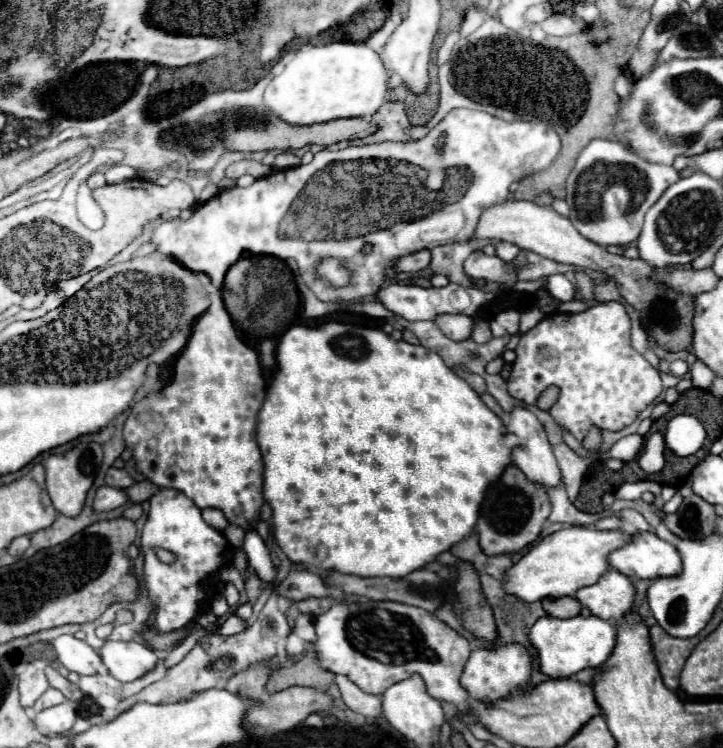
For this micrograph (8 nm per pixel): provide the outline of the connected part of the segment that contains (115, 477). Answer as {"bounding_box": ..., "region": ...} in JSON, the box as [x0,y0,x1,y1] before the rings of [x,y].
{"bounding_box":[105,468,133,488],"region":[[[109,468],[107,470],[107,476],[105,476],[105,484],[107,486],[113,486],[113,488],[129,488],[133,484],[131,476],[125,472],[125,470],[117,470],[117,468]]]}

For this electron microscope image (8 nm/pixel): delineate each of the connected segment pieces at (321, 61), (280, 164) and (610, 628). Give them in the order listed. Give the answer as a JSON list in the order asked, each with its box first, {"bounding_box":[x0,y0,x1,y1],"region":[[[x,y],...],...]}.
[{"bounding_box":[265,28,389,124],"region":[[[382,28],[370,35],[365,42],[338,41],[325,44],[325,46],[305,46],[301,52],[285,66],[285,70],[275,76],[269,86],[265,88],[265,104],[273,114],[277,114],[281,120],[289,124],[319,124],[319,122],[329,122],[337,118],[357,118],[357,116],[373,116],[381,104],[387,100],[387,82],[389,74],[383,66],[381,52]]]},{"bounding_box":[273,152,301,170],"region":[[[283,152],[283,154],[279,154],[275,158],[273,168],[275,170],[287,170],[287,168],[293,168],[293,166],[299,166],[299,164],[301,164],[301,158],[299,156],[295,156],[291,152]]]},{"bounding_box":[529,616,617,680],"region":[[[543,616],[529,630],[529,642],[537,652],[539,670],[553,680],[571,678],[579,670],[601,666],[613,652],[615,638],[617,638],[615,624],[609,620],[601,620],[597,616],[589,616],[589,618],[575,616],[567,620]]]}]

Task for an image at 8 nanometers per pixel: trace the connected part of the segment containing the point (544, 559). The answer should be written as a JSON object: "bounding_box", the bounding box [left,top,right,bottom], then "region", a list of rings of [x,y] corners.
{"bounding_box":[503,526,629,602],"region":[[[571,526],[545,536],[541,542],[531,546],[531,550],[515,562],[503,574],[503,588],[507,594],[515,594],[525,602],[537,602],[543,598],[563,598],[573,596],[579,588],[595,584],[607,570],[607,556],[615,548],[629,542],[629,534],[621,530],[601,532],[589,526]]]}

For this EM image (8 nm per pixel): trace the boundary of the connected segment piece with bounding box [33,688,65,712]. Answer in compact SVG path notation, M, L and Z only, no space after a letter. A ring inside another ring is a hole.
M49 688L49 690L45 690L45 692L39 696L39 700L35 702L33 710L35 710L35 712L39 712L39 710L43 710L43 708L57 706L57 704L63 704L63 702L65 702L65 696L63 696L59 690Z

